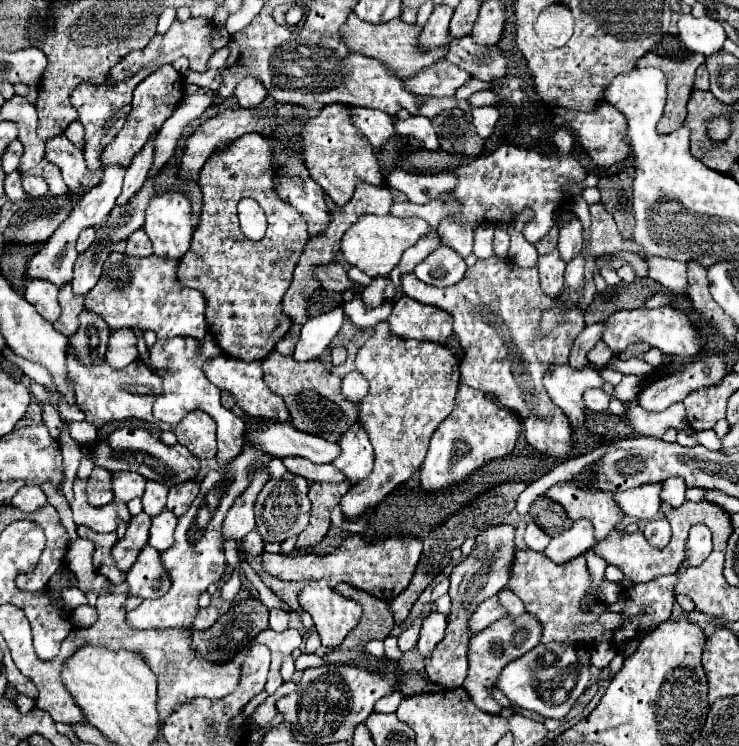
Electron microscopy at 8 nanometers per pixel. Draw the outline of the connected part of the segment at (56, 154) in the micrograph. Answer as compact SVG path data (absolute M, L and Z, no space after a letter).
M64 135L46 141L46 159L62 169L62 177L74 195L84 195L102 181L102 169L90 173L82 151L72 145Z

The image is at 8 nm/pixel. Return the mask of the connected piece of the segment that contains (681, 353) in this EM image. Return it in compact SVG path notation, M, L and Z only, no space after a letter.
M658 307L658 309L626 309L616 311L606 319L606 329L602 335L602 341L614 351L614 355L620 355L628 345L632 343L648 343L650 347L660 349L664 355L678 355L678 357L694 357L702 351L704 341L696 329L696 325L690 321L690 317L674 307Z

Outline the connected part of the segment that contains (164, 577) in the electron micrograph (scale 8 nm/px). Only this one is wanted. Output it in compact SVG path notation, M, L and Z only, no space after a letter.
M146 545L140 551L136 563L126 573L126 583L130 585L128 595L138 595L144 599L156 599L168 591L170 579L160 563L160 553L154 547Z

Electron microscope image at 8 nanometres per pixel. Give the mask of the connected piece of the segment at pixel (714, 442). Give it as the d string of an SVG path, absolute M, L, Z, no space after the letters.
M686 429L686 433L688 435L694 435L704 447L708 447L708 449L718 449L718 451L722 451L722 439L720 437L716 437L716 433L714 431L694 431L694 429Z

